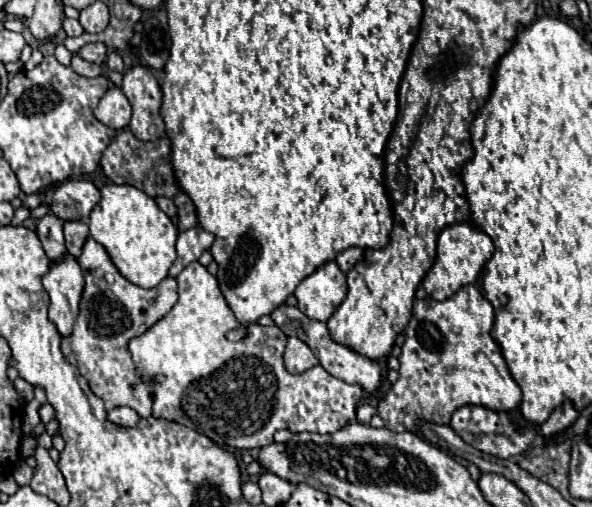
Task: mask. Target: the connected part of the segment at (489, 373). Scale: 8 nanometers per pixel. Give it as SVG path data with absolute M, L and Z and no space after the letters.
M467 284L457 290L447 300L423 298L413 304L413 318L405 328L405 344L399 356L399 380L391 386L391 390L379 398L377 412L383 418L385 426L395 432L417 432L417 420L431 420L435 424L449 424L451 414L465 404L479 404L491 408L495 412L517 410L521 404L521 390L509 374L509 368L501 356L499 344L491 338L493 326L493 306L487 298L473 286Z

